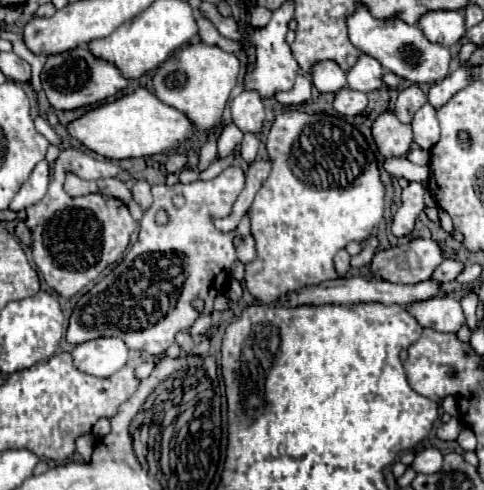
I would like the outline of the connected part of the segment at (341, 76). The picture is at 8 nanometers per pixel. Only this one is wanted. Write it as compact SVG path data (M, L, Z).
M324 60L314 64L312 84L324 94L336 94L346 86L346 74L332 60Z

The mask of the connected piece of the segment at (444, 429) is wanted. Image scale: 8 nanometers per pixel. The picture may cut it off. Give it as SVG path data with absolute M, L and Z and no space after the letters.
M450 418L448 424L442 424L442 426L436 430L436 436L438 436L440 440L448 440L448 442L450 442L450 440L456 440L456 438L458 438L460 430L462 430L460 420L458 420L458 418Z

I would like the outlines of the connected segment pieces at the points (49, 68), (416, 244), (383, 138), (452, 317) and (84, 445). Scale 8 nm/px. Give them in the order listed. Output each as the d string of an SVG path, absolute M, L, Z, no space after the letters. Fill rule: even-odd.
M74 48L62 54L52 54L46 58L44 70L40 74L44 94L54 110L76 110L104 102L108 96L116 96L130 82L112 64L94 58L86 48Z
M410 240L408 244L376 252L370 272L374 278L392 284L418 284L428 280L442 260L444 256L434 240Z
M382 112L372 124L372 136L378 152L386 158L404 156L412 144L412 128L402 124L392 112Z
M448 294L410 302L406 306L406 312L414 316L422 328L432 328L438 332L458 332L464 324L460 302Z
M88 434L88 436L78 438L78 442L76 442L76 450L82 454L82 458L84 458L86 462L90 462L92 452L94 452L94 436Z

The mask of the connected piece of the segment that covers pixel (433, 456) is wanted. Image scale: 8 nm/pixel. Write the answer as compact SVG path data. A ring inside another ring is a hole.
M434 446L424 448L416 456L416 460L412 462L412 468L416 472L422 472L422 474L434 474L434 472L440 470L440 466L442 466L442 452L438 448L434 448Z

